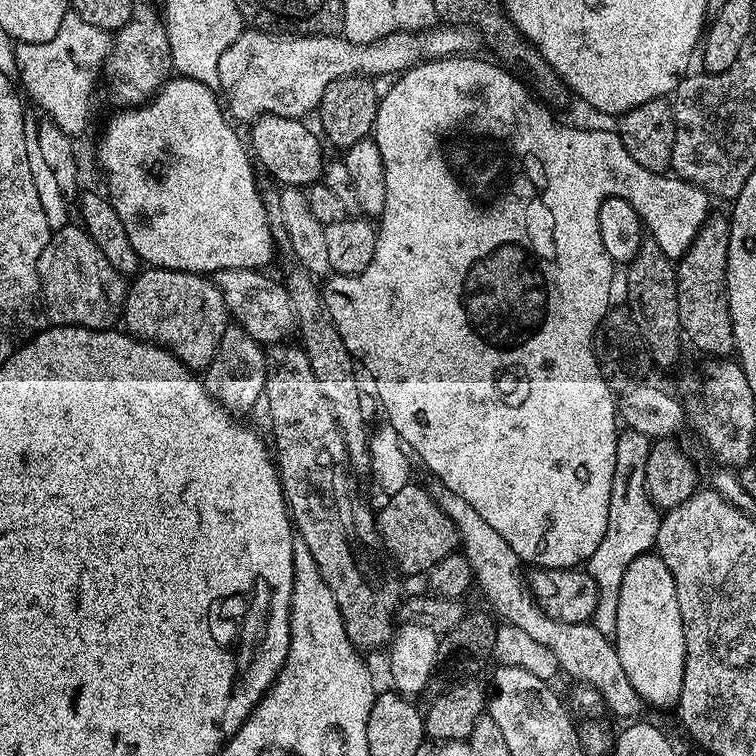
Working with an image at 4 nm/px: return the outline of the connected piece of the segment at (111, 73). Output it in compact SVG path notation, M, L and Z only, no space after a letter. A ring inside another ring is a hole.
M137 3L132 10L130 22L122 26L120 31L115 33L112 41L112 51L108 54L108 59L104 61L102 69L103 79L108 79L108 88L121 100L124 106L139 106L152 99L173 75L172 54L170 52L170 42L164 29L164 18L159 11L156 12L148 4Z

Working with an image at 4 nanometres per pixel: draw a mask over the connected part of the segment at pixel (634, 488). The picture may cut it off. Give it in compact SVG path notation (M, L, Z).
M624 430L616 438L614 482L610 490L610 514L606 522L606 534L602 534L602 542L598 542L598 550L594 550L594 554L586 562L588 577L594 582L598 593L594 615L597 621L615 621L616 611L618 610L618 590L622 586L622 578L626 575L626 566L630 566L630 562L634 562L634 558L649 555L656 546L661 513L649 498L646 490L646 458L648 457L649 447L649 437L644 436L641 432Z

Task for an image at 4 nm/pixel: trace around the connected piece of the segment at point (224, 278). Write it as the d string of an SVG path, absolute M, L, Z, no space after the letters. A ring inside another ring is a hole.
M227 268L214 276L217 286L224 291L224 305L228 307L229 317L261 346L285 343L288 335L298 328L296 310L290 302L287 287L268 274L254 268Z

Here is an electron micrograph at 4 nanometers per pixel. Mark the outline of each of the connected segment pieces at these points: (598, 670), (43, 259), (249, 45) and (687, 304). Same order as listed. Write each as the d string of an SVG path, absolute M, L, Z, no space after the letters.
M481 523L477 528L460 528L458 532L458 540L462 545L462 555L470 569L470 575L474 581L475 587L480 587L482 595L488 599L488 604L493 613L503 623L518 626L518 630L530 634L530 638L535 638L537 642L542 642L542 646L546 646L546 650L550 650L550 654L554 654L556 663L561 673L565 672L572 680L580 680L581 685L592 688L596 693L604 699L607 711L613 712L616 716L632 716L628 718L636 718L642 709L642 701L639 694L634 690L634 686L630 686L630 680L626 678L626 674L622 670L622 664L618 662L618 654L616 653L616 645L611 639L608 640L595 628L597 625L592 622L583 624L567 624L561 620L554 620L539 604L536 603L531 591L526 587L526 576L520 573L520 564L522 558L518 554L514 554L514 550L510 550L510 546L504 538L496 530L490 530L490 526Z
M69 222L63 228L55 229L49 235L48 244L38 258L38 274L40 275L40 290L42 303L46 309L46 316L53 325L69 324L75 328L102 328L111 329L112 324L121 319L124 307L125 293L107 292L104 289L104 280L117 279L118 273L106 262L106 257L98 246L87 235L79 223Z
M446 23L419 32L396 32L370 44L355 44L343 35L302 36L245 30L226 54L218 58L218 87L228 99L227 111L245 122L259 120L261 116L304 118L307 112L315 113L319 109L322 94L326 94L326 86L332 80L358 75L391 77L425 60L476 54L481 48L480 33L475 28Z
M709 215L707 222L694 234L694 242L675 265L678 290L678 318L683 335L708 358L728 358L736 351L736 339L732 333L732 319L728 305L728 262L732 255L730 246L730 220L727 215Z

